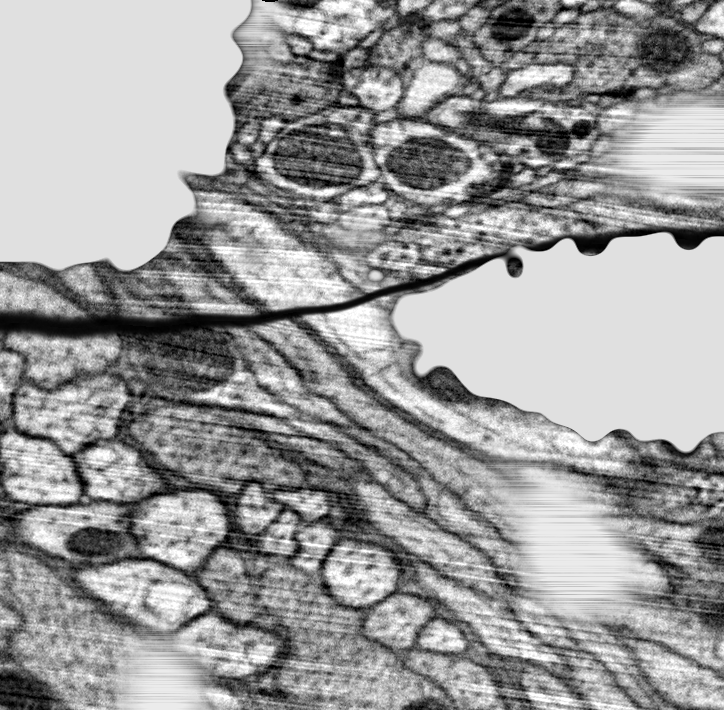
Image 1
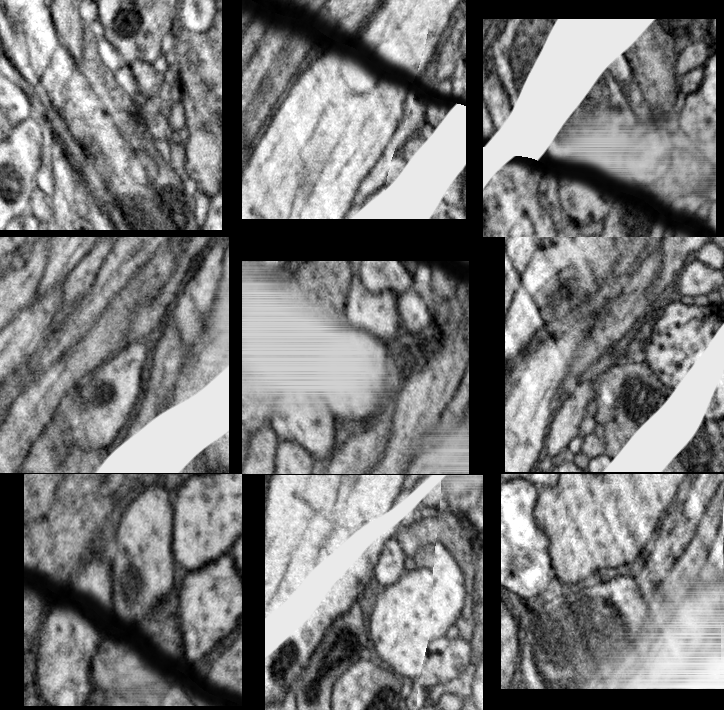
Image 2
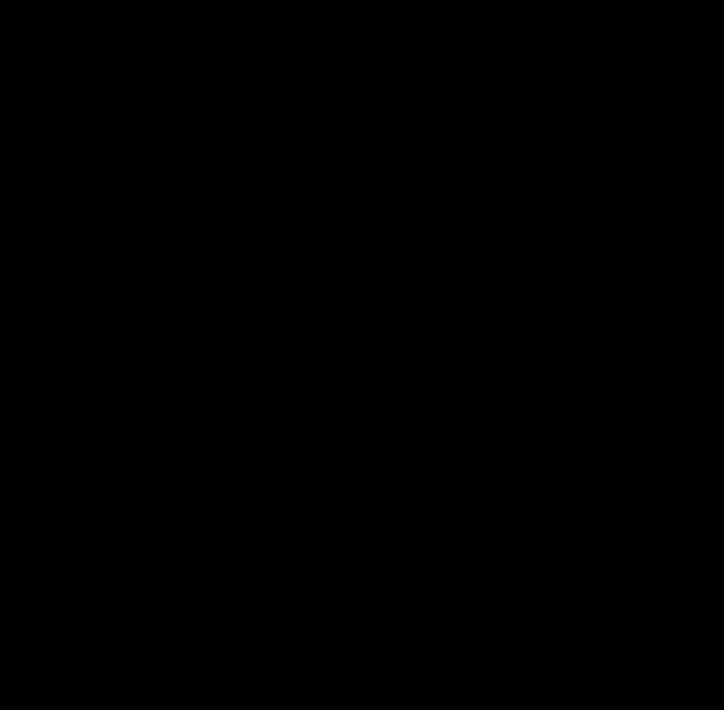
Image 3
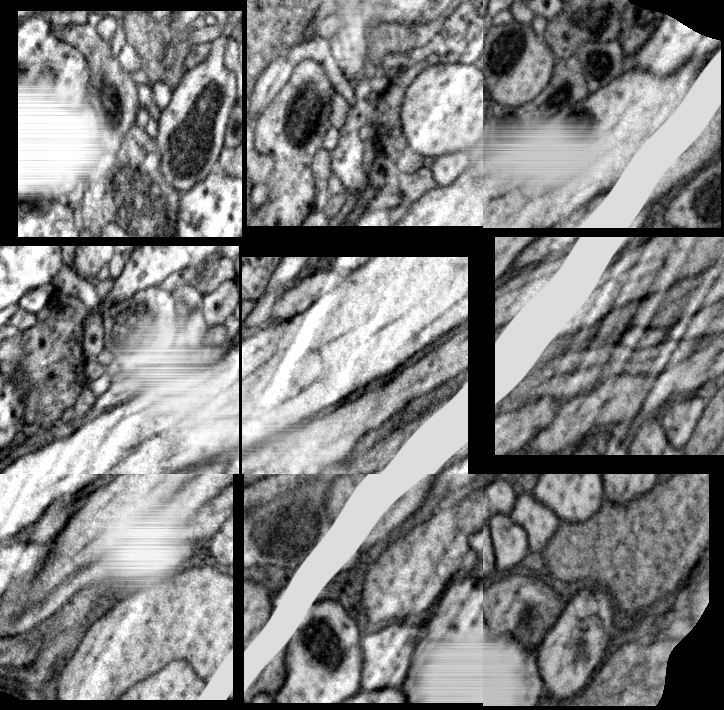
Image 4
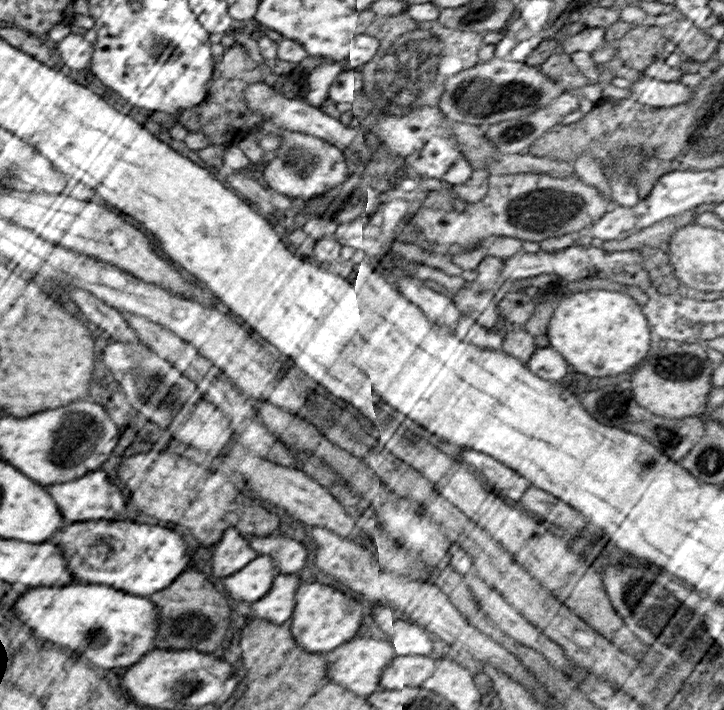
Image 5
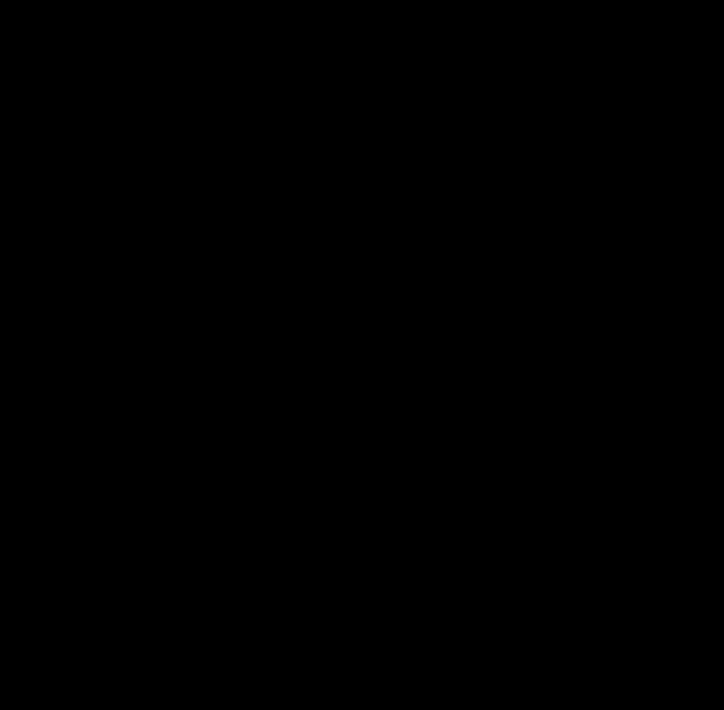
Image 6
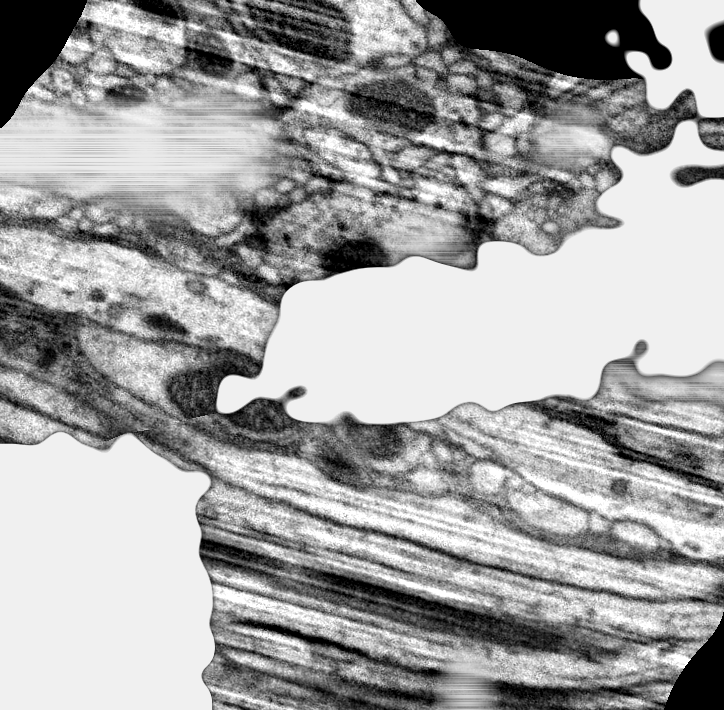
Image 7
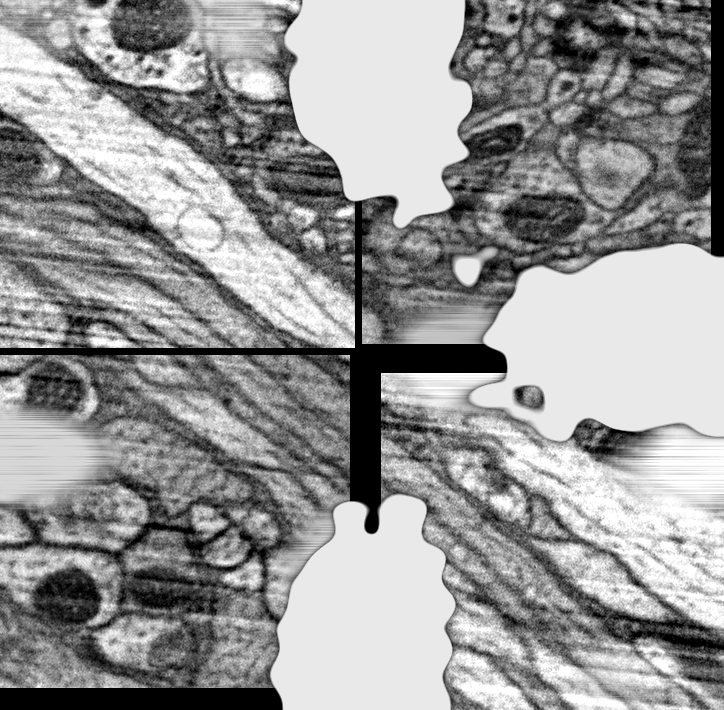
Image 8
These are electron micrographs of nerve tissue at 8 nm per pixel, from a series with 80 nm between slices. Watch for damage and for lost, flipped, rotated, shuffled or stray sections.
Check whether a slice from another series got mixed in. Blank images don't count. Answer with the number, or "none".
7

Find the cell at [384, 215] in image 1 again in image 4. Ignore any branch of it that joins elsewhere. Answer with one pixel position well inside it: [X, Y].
[218, 305]

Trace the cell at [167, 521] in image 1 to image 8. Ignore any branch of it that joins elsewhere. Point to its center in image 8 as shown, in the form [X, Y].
[108, 515]

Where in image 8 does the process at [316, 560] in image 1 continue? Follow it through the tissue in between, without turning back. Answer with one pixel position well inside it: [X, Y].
[249, 577]

